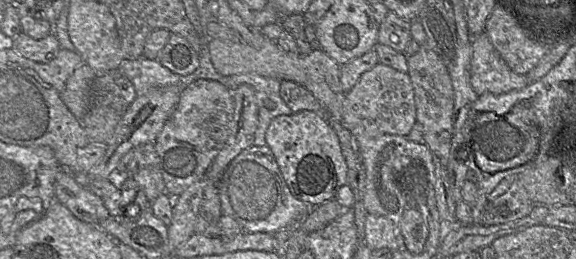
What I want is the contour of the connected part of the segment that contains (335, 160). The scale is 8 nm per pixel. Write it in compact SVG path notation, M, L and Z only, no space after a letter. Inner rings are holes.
M301 111L275 118L266 132L268 146L292 195L317 207L336 199L337 191L347 185L347 164L334 129L317 113Z

